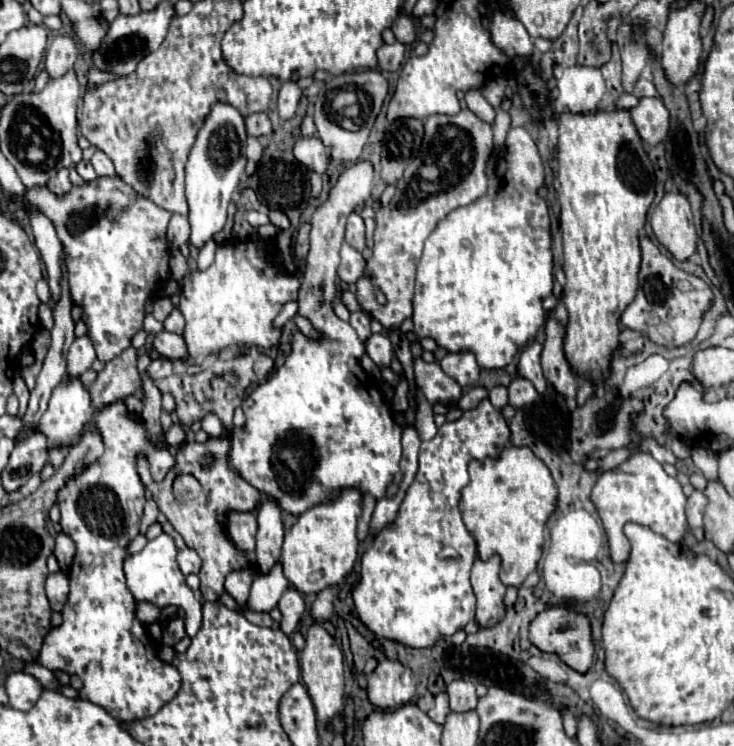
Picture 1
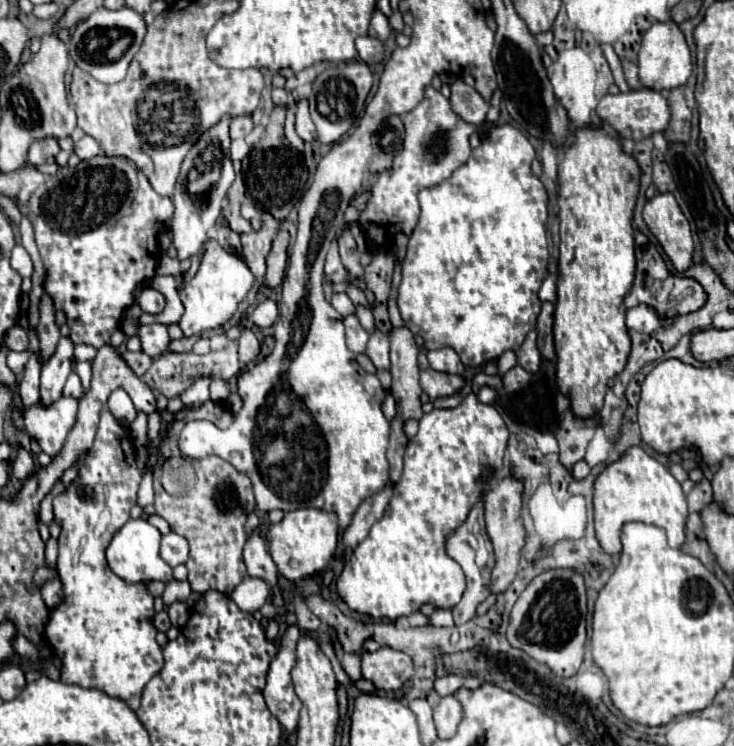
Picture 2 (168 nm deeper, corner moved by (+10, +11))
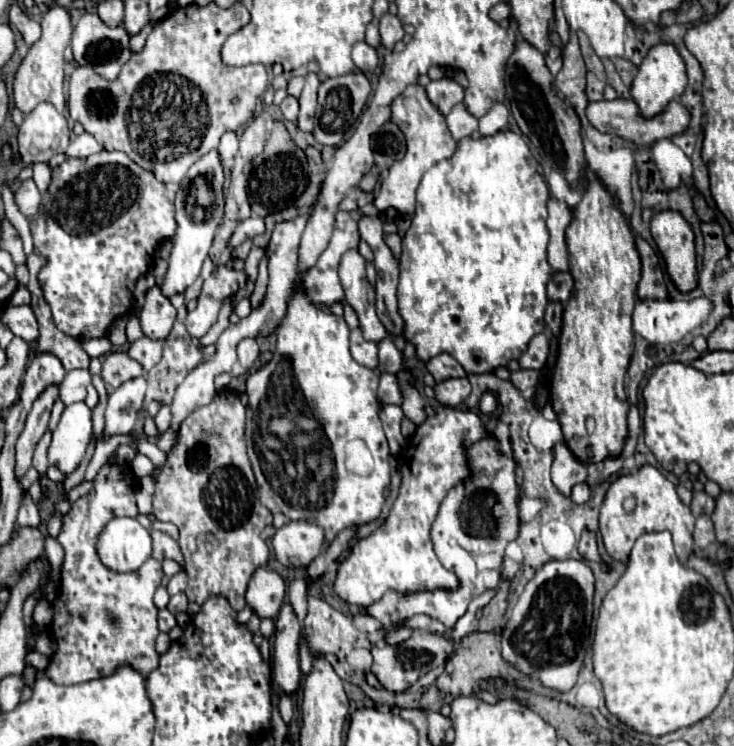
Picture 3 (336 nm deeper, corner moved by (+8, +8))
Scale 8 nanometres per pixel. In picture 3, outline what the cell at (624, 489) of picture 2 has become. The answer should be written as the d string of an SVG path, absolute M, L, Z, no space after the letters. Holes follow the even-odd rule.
M642 466L634 474L618 476L612 486L608 488L602 508L600 508L600 534L606 546L606 552L620 562L628 560L628 554L634 546L634 540L642 532L658 532L668 530L674 538L674 548L678 554L678 560L686 564L690 552L692 552L692 530L694 530L694 516L690 508L678 498L676 486L654 466ZM634 498L636 506L634 510L624 510L624 500Z

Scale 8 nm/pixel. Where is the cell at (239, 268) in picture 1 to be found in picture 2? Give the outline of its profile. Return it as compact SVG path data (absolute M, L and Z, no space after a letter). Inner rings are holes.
M210 239L204 245L202 265L200 265L196 277L190 279L184 285L184 289L180 291L180 299L186 307L186 311L184 311L182 319L178 321L178 325L184 331L184 335L192 337L196 333L202 333L204 329L216 329L216 327L224 325L234 315L238 303L246 297L252 283L254 283L254 275L248 269L248 265L244 263L244 259L236 253L224 251L218 245L218 241Z

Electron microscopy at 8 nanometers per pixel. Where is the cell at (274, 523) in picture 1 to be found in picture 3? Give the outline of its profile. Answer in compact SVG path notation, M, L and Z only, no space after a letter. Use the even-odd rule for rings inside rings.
M268 566L256 568L256 572L248 582L246 604L250 604L250 608L254 608L254 612L260 618L266 616L274 618L284 604L284 596L286 596L286 584L282 576L270 570Z

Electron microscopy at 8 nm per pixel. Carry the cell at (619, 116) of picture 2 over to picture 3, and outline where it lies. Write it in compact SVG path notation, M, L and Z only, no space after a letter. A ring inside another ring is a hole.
M616 98L616 100L612 100L612 102L608 102L608 100L590 102L588 108L586 108L586 116L588 116L590 124L592 124L596 130L600 130L600 132L604 132L604 134L616 134L616 136L620 136L620 138L632 140L636 146L650 146L650 144L656 142L656 140L676 136L676 134L680 134L680 132L686 130L688 120L690 120L690 114L686 112L686 108L684 108L680 102L676 102L676 100L668 102L666 108L664 108L660 114L650 116L650 118L644 118L644 116L640 114L638 104L636 104L632 98L628 98L628 100Z

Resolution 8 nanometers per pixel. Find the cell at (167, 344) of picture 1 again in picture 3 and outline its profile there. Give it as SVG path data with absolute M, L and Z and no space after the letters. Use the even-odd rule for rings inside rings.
M142 336L134 344L130 344L128 352L130 356L134 356L134 360L138 360L144 366L144 370L150 370L154 364L160 362L162 348L164 348L164 340L152 340L148 336Z

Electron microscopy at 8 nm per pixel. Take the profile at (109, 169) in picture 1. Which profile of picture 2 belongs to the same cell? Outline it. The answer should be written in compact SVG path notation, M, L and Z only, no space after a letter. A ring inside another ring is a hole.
M84 135L82 139L74 141L74 153L76 153L82 161L86 161L86 159L92 159L92 157L100 155L102 149L100 149L100 145L98 145L98 141L96 141L94 137Z

